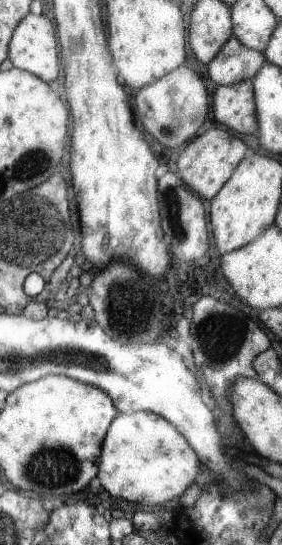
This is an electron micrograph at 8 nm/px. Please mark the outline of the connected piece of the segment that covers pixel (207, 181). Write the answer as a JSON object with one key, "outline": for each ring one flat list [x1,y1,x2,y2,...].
{"outline":[[211,129,206,133,200,134,194,141,191,141,179,155,177,161,178,171,183,177,183,181,195,193,199,193,204,200,211,201,213,197,218,196,221,187,227,183,238,166,242,164,247,154,247,147,241,139,231,137,223,129]]}

